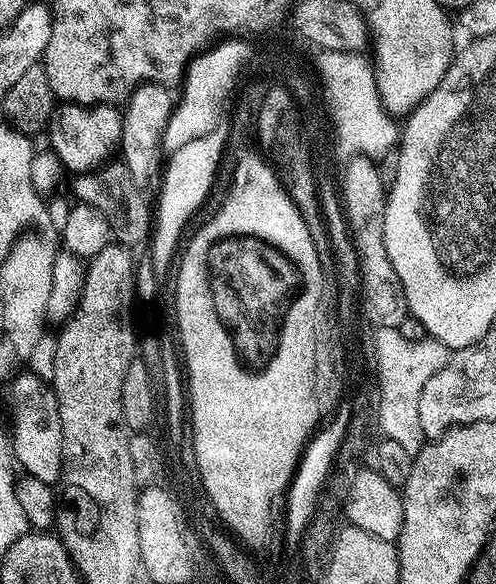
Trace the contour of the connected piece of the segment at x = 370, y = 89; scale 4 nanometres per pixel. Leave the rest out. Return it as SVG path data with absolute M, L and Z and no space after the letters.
M323 51L322 56L323 75L326 78L326 87L329 90L329 99L337 118L341 139L345 141L348 135L349 148L364 149L370 152L370 155L395 150L400 143L400 127L399 124L394 124L397 123L395 116L391 115L382 103L371 60L366 60L367 56L362 53L343 51Z

